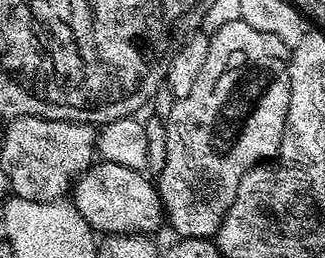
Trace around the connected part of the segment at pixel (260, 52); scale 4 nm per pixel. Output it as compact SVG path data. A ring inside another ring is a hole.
M241 19L220 27L210 38L208 56L204 58L204 67L200 67L200 75L196 75L196 83L192 83L192 91L188 95L177 98L172 107L171 115L165 118L166 123L166 158L164 167L156 181L158 197L162 200L165 220L175 229L178 237L209 237L213 238L222 225L222 217L232 207L236 199L236 191L240 187L240 179L253 169L255 165L261 165L277 158L278 148L284 135L286 116L288 115L288 103L290 102L290 54L291 50L276 35L268 35L264 31L256 31L247 21Z

